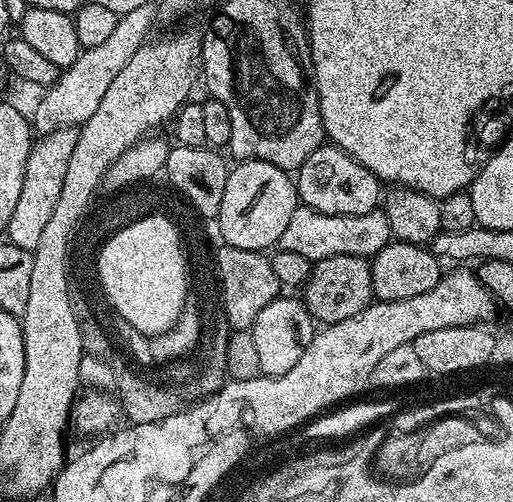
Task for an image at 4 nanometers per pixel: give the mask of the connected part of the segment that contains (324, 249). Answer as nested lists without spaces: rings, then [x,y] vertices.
[[[299,204],[296,212],[292,212],[288,219],[278,246],[288,252],[296,252],[299,256],[308,256],[308,260],[313,264],[333,254],[371,259],[389,241],[391,236],[385,209],[364,212],[364,216],[332,216]]]

